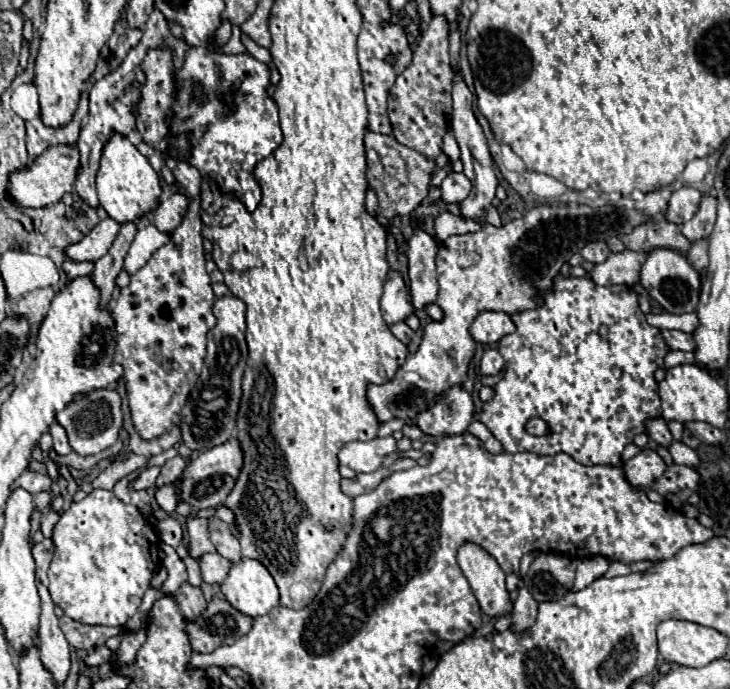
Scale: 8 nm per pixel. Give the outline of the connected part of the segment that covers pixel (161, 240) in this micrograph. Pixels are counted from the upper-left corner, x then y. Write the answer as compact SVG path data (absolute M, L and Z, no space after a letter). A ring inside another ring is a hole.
M146 224L142 228L138 228L136 238L124 258L124 270L128 274L134 274L136 270L140 270L150 258L152 254L164 246L170 240L170 234L164 234L160 230L156 230L154 224Z

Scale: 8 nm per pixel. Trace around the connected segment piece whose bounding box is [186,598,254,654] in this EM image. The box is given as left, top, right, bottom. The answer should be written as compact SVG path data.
M212 598L198 622L188 622L186 630L194 652L212 652L218 646L234 644L252 628L252 618L240 614L224 598Z

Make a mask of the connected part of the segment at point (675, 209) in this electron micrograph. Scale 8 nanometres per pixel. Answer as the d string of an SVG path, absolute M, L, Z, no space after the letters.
M684 186L684 188L676 190L670 196L666 218L670 222L674 222L674 224L684 224L686 220L690 220L696 214L698 204L700 204L700 198L702 198L702 194L696 188Z

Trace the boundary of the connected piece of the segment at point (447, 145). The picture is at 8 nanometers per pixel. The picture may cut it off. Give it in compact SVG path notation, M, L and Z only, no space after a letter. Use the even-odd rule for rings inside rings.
M448 132L446 136L444 136L444 154L450 158L450 160L456 160L454 156L460 156L460 150L458 150L458 144L456 144L456 140L454 140L454 136L452 136L452 132Z

